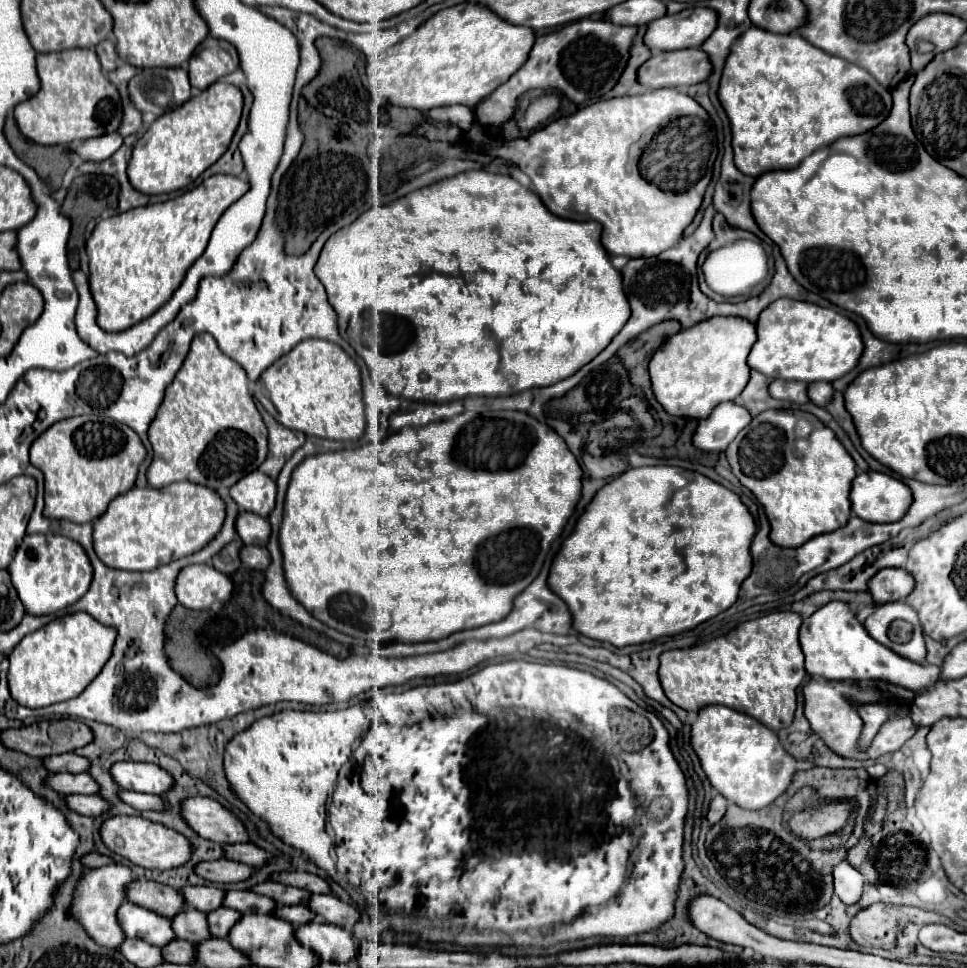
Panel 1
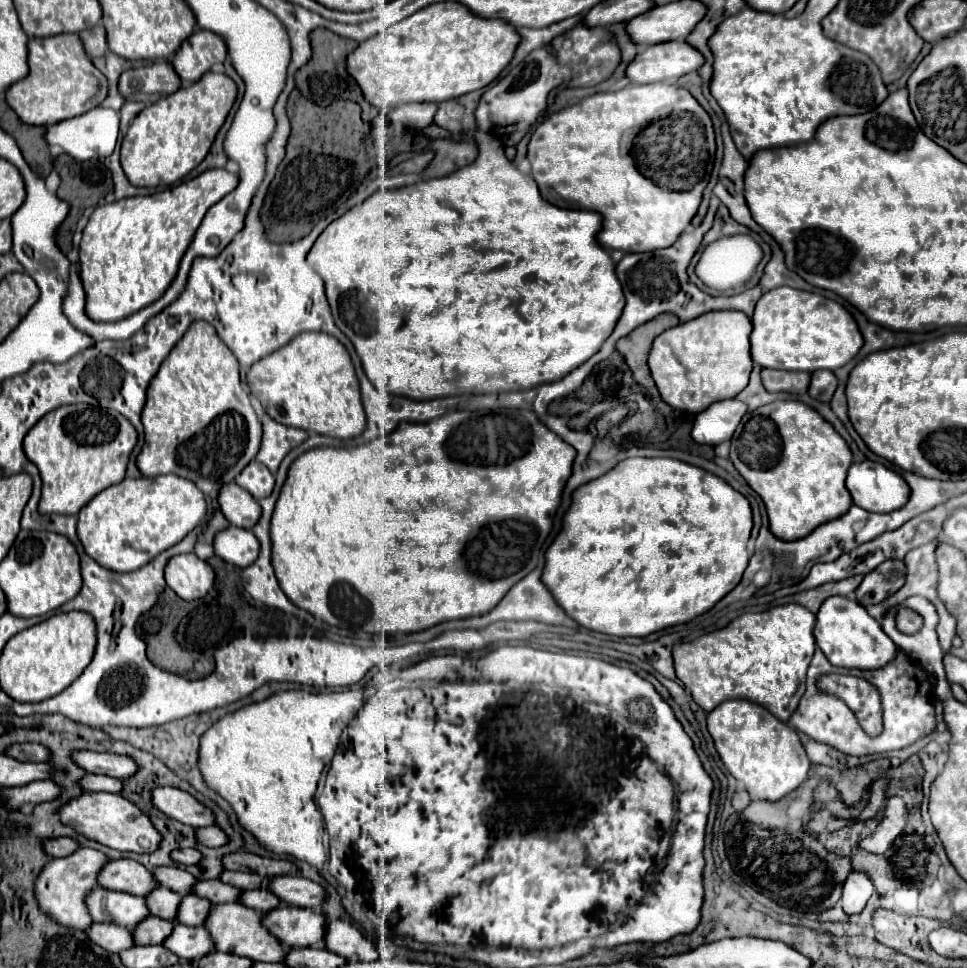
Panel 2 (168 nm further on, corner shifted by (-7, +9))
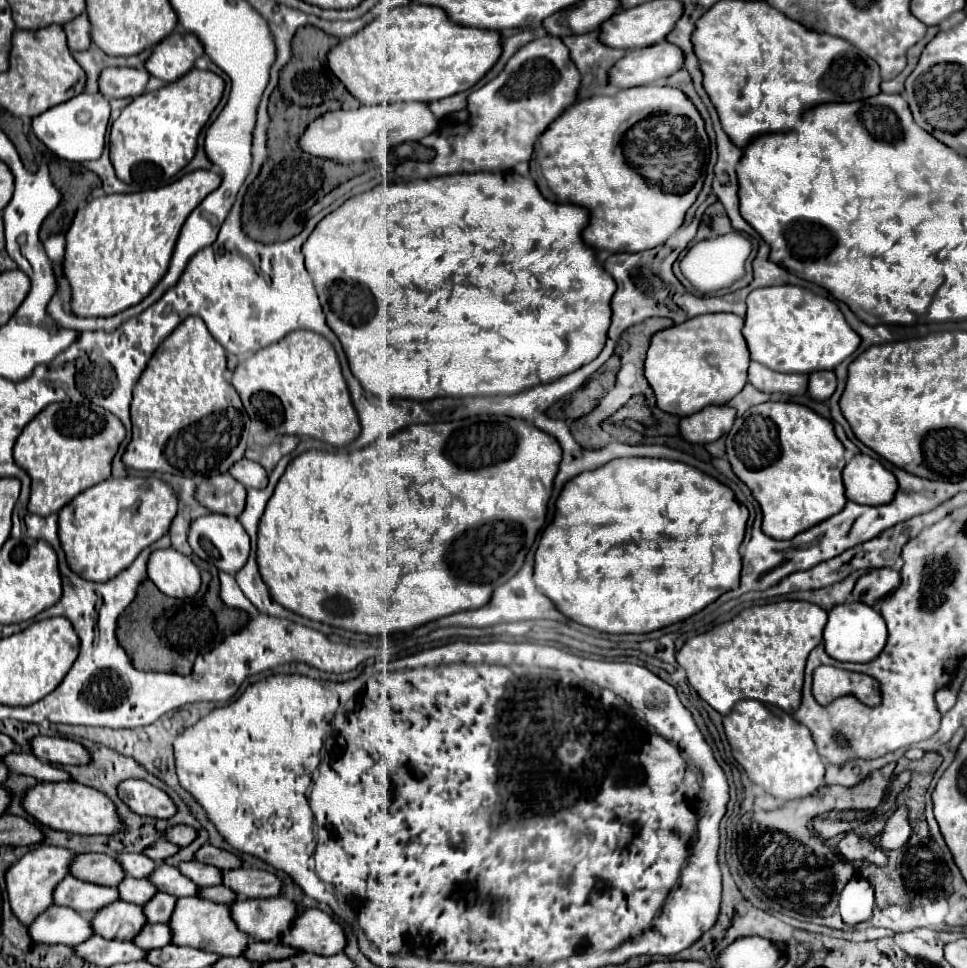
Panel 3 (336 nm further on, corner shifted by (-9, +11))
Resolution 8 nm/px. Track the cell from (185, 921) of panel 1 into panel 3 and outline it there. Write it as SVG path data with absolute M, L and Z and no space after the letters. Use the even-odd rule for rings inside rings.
M124 878L120 884L118 884L118 894L122 900L126 902L132 902L132 904L138 904L142 906L144 902L148 902L154 894L156 894L156 886L152 882L148 882L146 878L144 880L138 880L138 878Z

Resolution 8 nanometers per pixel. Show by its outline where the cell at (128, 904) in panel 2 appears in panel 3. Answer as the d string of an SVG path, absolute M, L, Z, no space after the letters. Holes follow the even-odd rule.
M74 876L64 878L54 888L54 902L58 906L68 906L72 910L78 910L78 914L94 914L102 906L118 900L116 888L106 888L90 882L82 882Z

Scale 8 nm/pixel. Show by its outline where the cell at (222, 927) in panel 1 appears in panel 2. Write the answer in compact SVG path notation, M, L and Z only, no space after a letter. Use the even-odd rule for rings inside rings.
M196 894L184 896L178 910L178 922L186 926L204 926L204 920L208 918L208 908L212 908L212 902L208 898Z

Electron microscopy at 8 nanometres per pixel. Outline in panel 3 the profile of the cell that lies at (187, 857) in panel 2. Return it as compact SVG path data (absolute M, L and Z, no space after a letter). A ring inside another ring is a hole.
M158 840L158 842L154 842L152 846L148 846L142 854L146 854L150 860L154 860L154 862L162 862L164 858L168 858L168 856L172 856L172 854L176 854L178 852L178 846L176 844L172 844L172 842L166 842L166 840Z

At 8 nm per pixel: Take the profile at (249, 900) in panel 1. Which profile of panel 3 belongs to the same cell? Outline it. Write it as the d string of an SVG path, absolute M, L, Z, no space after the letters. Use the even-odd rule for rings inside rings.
M160 864L158 870L154 870L154 874L150 874L148 880L154 882L154 886L160 892L166 892L166 894L172 894L178 898L198 894L198 886L194 886L194 882L190 878L182 876L180 870L176 866L170 866L170 864Z

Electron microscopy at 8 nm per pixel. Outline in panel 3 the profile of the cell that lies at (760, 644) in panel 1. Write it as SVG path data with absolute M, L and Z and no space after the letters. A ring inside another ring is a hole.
M784 600L766 606L750 606L742 610L738 616L734 616L732 620L722 622L712 630L690 638L676 654L676 660L686 670L688 682L694 686L700 698L704 698L722 716L730 714L734 704L746 698L754 698L764 704L778 706L784 712L792 714L800 706L806 658L810 650L824 640L822 630L826 626L826 620L828 620L826 610L822 610L812 602L802 602L802 600Z

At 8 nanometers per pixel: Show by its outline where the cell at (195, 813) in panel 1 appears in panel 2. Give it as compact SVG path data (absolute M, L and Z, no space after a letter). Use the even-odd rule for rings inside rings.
M170 786L154 788L152 802L166 816L170 816L182 824L188 824L192 828L204 828L204 826L216 824L216 814L184 790L170 788Z

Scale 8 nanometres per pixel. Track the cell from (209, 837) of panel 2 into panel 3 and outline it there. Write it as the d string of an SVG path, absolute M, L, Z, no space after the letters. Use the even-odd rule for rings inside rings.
M170 826L166 832L164 832L164 838L176 846L188 846L194 838L196 838L196 832L190 828L190 826Z

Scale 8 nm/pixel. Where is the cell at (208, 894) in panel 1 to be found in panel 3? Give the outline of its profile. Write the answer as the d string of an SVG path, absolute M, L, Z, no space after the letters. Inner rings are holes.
M118 854L116 860L122 866L124 874L132 878L146 878L156 868L156 862L144 854Z

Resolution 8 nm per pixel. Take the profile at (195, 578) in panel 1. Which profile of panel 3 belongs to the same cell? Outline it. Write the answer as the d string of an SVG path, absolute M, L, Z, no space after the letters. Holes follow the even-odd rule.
M172 548L150 552L148 580L172 598L190 598L200 588L200 572L194 562Z

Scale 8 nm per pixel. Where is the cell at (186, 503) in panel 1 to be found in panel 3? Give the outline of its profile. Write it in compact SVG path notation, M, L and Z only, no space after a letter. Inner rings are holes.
M154 476L148 478L110 478L106 482L98 482L96 486L86 488L74 500L70 500L58 512L58 540L64 550L68 568L80 578L88 578L92 582L106 582L120 574L126 566L134 562L134 558L156 542L160 536L168 532L170 522L176 516L176 496L174 490L160 482Z

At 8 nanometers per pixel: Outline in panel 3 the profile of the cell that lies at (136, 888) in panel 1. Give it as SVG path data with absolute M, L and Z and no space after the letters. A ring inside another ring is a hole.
M76 854L70 864L70 874L78 880L100 886L118 886L124 878L116 858L108 854Z

